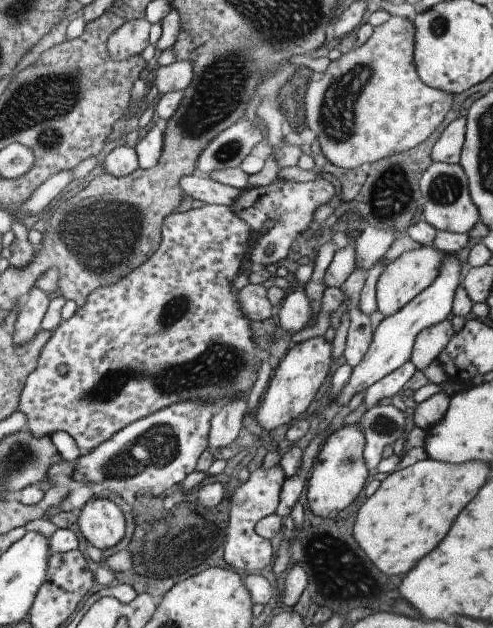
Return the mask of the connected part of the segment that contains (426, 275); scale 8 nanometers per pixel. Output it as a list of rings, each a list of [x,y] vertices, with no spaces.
[[[422,246],[421,249],[406,251],[395,261],[391,261],[389,265],[385,266],[379,281],[377,281],[376,304],[378,311],[385,317],[401,311],[405,305],[431,286],[437,273],[439,273],[443,259],[445,259],[445,252],[437,251],[432,246]]]

